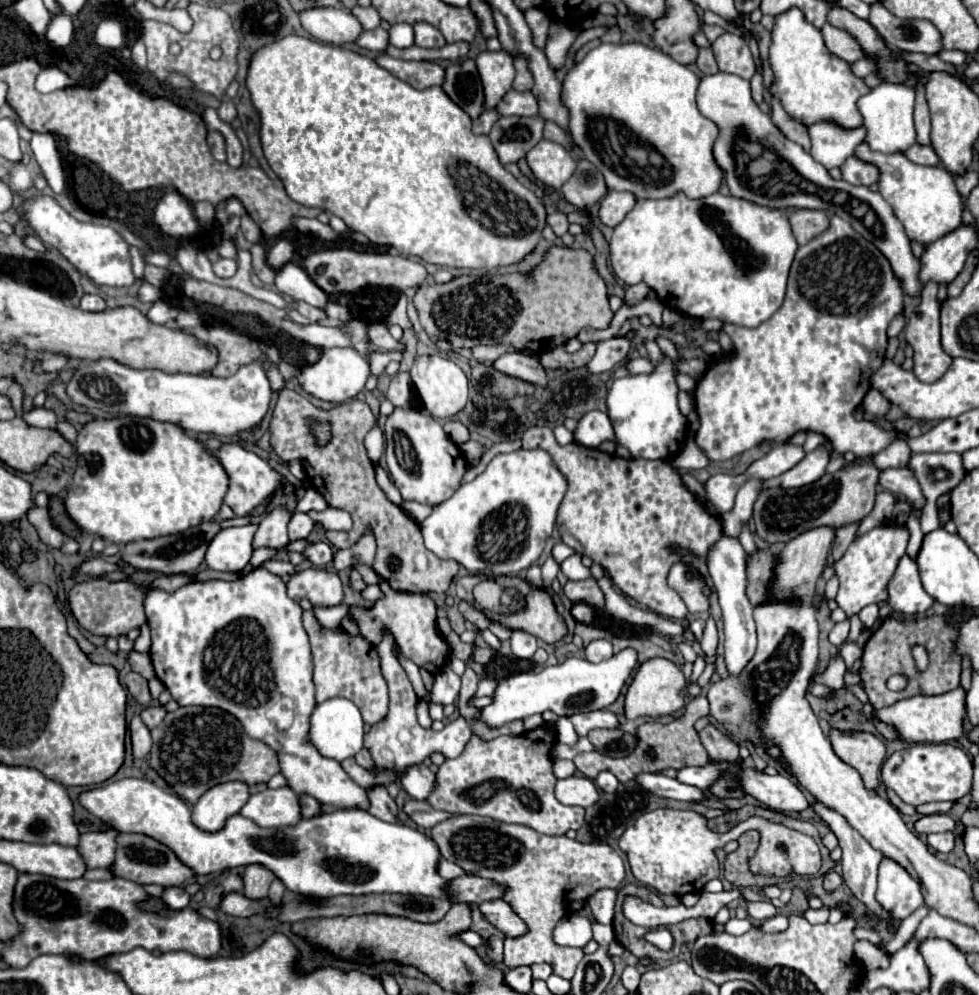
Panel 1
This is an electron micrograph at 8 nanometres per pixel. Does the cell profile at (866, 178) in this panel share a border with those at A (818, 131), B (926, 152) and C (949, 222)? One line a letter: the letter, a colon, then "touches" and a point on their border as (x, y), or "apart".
A: touches (846, 159)
B: apart
C: touches (871, 163)

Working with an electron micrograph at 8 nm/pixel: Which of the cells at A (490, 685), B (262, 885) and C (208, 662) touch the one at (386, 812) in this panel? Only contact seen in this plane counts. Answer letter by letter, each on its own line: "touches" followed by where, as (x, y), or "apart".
A: apart
B: apart
C: touches (366, 798)

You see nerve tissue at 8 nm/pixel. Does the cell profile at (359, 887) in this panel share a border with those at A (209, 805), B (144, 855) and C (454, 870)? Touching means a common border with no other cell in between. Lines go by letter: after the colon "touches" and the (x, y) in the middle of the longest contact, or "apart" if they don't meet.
A: touches (204, 829)
B: touches (165, 845)
C: touches (440, 871)

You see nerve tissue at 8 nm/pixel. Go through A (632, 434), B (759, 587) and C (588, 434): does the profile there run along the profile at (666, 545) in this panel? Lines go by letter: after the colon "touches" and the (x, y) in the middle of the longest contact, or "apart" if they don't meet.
A: touches (650, 459)
B: apart
C: touches (585, 445)

